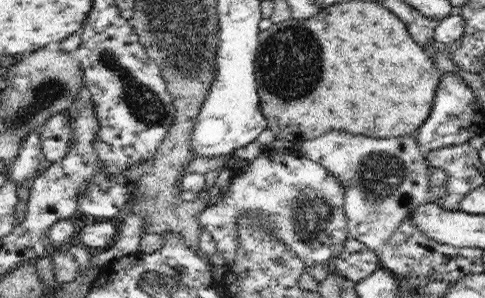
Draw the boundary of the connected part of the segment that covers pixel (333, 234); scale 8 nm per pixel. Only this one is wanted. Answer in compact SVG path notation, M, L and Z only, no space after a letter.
M269 145L247 165L243 171L235 173L223 198L198 216L199 226L215 238L216 252L225 259L225 268L233 264L238 251L238 216L246 217L256 211L268 212L272 223L266 227L293 249L307 267L327 267L341 254L348 240L344 188L323 165L303 156L296 147L289 152L280 152Z

